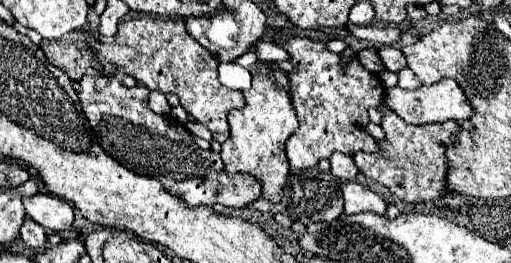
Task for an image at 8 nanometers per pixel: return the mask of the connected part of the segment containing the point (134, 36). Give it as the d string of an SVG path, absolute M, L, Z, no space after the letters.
M132 18L124 20L118 26L116 36L108 42L108 46L96 46L98 54L112 62L114 66L126 70L126 74L134 76L140 84L150 90L158 90L162 94L176 94L180 104L186 108L190 116L194 116L200 124L204 124L216 142L226 142L230 138L228 114L230 110L242 108L244 94L234 92L218 82L218 62L210 58L210 52L204 46L198 46L194 38L184 28L184 20L158 20L158 18Z

